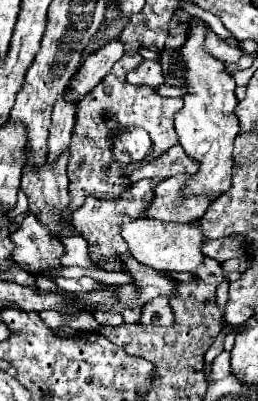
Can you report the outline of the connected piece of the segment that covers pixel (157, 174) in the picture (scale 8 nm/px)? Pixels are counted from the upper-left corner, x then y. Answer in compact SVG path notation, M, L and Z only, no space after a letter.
M181 144L171 146L167 152L163 152L157 158L149 158L149 162L143 168L133 170L131 174L131 182L137 182L141 178L151 178L155 182L167 180L175 174L195 174L199 170L199 162L191 160L185 152Z

